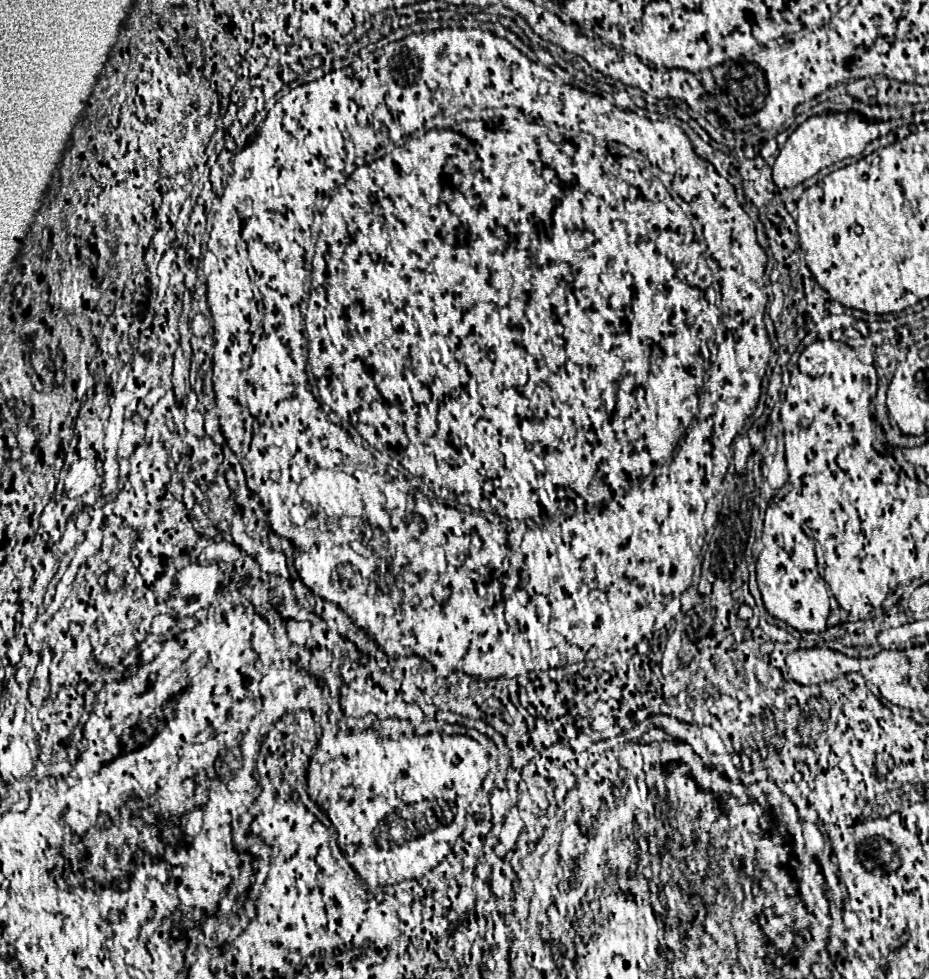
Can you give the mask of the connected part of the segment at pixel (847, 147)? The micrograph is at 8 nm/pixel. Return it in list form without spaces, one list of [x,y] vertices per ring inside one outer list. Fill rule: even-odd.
[[[834,112],[834,114],[812,116],[798,130],[794,130],[792,136],[786,140],[786,144],[782,146],[778,158],[770,166],[772,182],[780,188],[794,188],[830,164],[842,162],[847,158],[857,161],[862,157],[864,146],[868,142],[892,132],[898,126],[900,126],[900,122],[896,122],[896,120],[868,122],[860,116],[856,116],[854,112],[846,112],[846,114]]]

